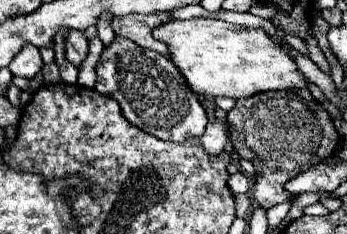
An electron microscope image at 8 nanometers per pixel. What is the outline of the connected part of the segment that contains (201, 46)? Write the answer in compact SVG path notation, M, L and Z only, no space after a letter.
M191 18L169 20L157 26L153 36L169 46L169 60L187 78L195 94L239 100L267 90L307 88L307 78L297 70L293 58L259 28L233 26L211 18Z

